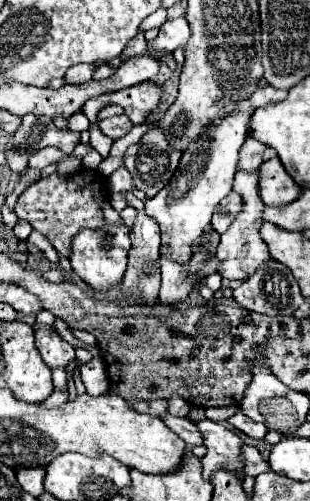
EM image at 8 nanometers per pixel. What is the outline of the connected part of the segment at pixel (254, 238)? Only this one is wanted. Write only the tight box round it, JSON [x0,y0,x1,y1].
[218,169,270,281]

